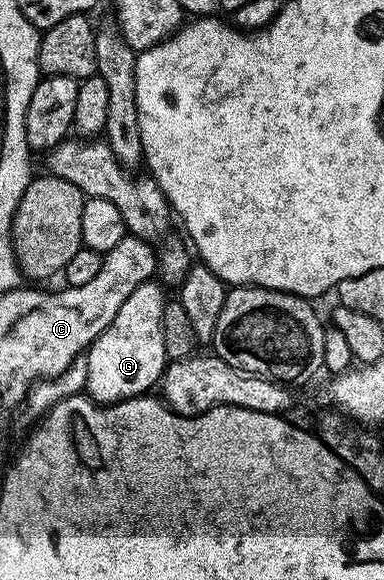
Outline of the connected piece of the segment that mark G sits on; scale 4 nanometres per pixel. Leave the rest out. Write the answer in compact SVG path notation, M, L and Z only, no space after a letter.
M158 281L137 287L128 301L120 305L120 313L112 317L112 325L90 344L84 356L88 365L85 394L95 403L105 405L135 399L137 395L153 392L161 384L168 362L164 349L164 309L168 302L165 290Z

